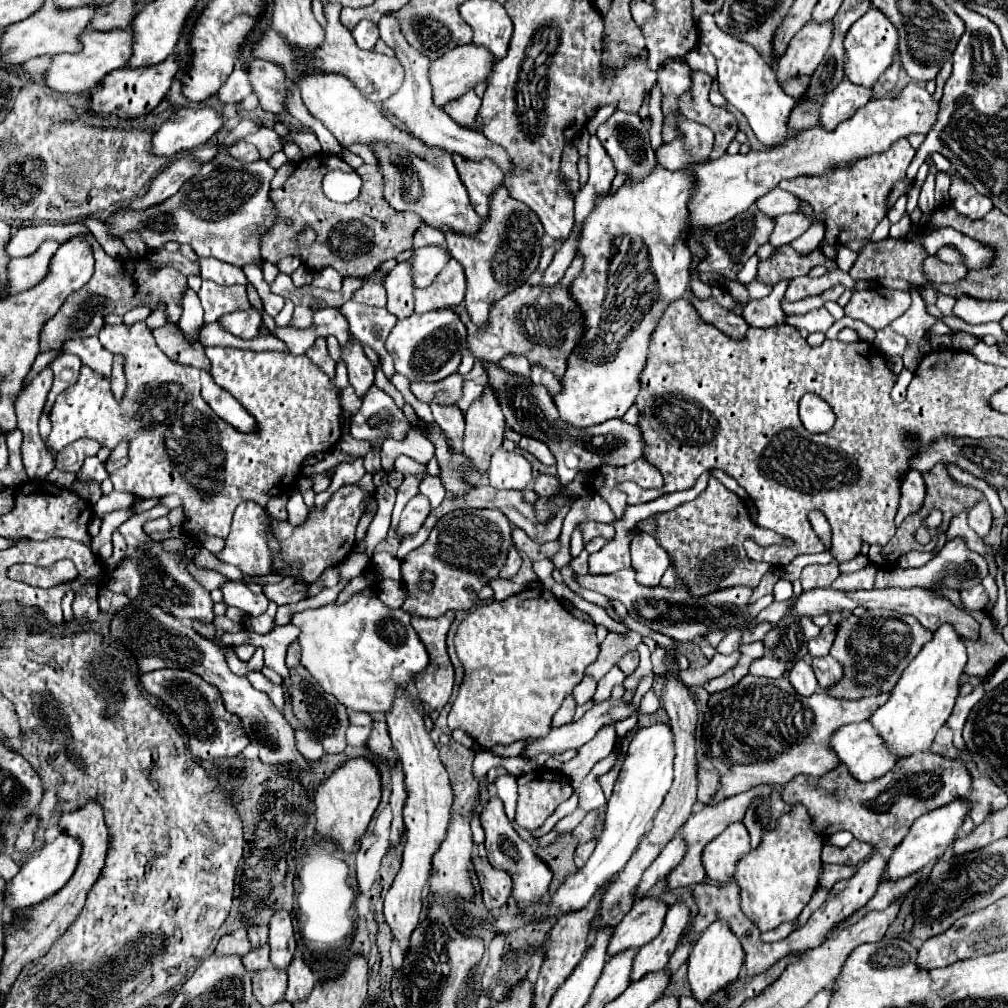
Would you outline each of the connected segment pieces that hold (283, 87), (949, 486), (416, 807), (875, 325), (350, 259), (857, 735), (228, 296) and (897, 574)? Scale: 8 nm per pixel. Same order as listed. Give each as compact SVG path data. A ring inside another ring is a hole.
M249 59L245 63L245 69L249 73L251 89L257 95L263 111L269 113L285 111L285 97L293 83L283 75L283 71L277 65L259 59Z
M935 465L931 471L923 473L923 481L927 487L927 495L925 495L925 503L923 507L909 515L903 521L903 531L905 527L909 527L909 539L913 537L915 529L921 525L921 521L925 519L925 515L931 509L939 509L943 513L943 523L941 529L947 529L949 519L953 515L957 515L959 511L969 511L971 505L975 505L975 501L979 497L983 497L977 489L967 489L967 487L957 487L955 481L951 481L951 477L947 477L947 469L943 465Z
M399 687L395 691L395 699L391 709L385 713L389 737L393 741L393 747L399 753L399 759L403 761L405 771L405 787L407 787L407 805L403 809L405 819L405 847L403 847L403 865L401 871L395 877L393 887L385 895L385 921L391 927L393 939L399 943L403 955L409 951L409 939L415 927L419 925L421 915L421 891L427 885L429 869L431 869L431 857L439 843L443 841L451 817L451 805L453 805L453 791L449 785L447 771L439 759L437 747L429 737L429 731L423 725L423 715L413 703L413 695L409 689Z
M873 287L853 293L845 307L845 315L867 323L871 329L879 331L891 325L903 315L911 305L909 291L895 291L887 287Z
M313 155L297 165L295 173L285 181L285 185L271 191L281 225L275 225L275 229L263 237L263 257L269 263L277 263L287 255L295 255L311 271L333 267L343 277L371 275L377 265L395 259L401 251L413 247L413 235L423 225L423 219L415 217L415 213L395 213L395 209L383 201L381 173L375 165L361 165L355 171L363 179L363 187L353 203L341 205L329 201L321 191L321 179L323 171L331 169L351 171L351 167L337 155ZM285 219L291 221L289 227L285 227ZM307 227L315 231L317 239L311 247L301 247L293 239Z
M867 721L843 725L831 735L827 747L835 751L839 763L845 765L857 781L881 777L895 765L895 761L887 757L887 749L883 749L879 735L875 735L875 729L871 729L871 723Z
M203 281L199 299L203 303L205 324L217 321L221 315L227 315L229 311L251 307L243 285L223 287L213 281Z
M955 537L955 539L945 543L945 547L941 549L939 555L935 555L927 565L923 565L919 569L893 569L893 571L879 569L873 587L875 589L883 589L883 587L931 587L933 581L941 579L943 581L941 587L963 591L963 589L979 585L985 577L987 577L987 561L981 555L973 553L961 537Z

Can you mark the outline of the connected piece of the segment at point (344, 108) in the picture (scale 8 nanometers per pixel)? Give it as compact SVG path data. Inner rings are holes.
M311 73L301 77L297 83L301 89L301 97L305 107L311 111L313 117L317 117L335 137L341 145L351 145L351 143L363 143L363 145L373 145L375 141L393 141L397 145L407 145L407 149L415 153L425 153L427 149L423 147L423 141L405 135L403 131L393 129L393 125L383 117L383 113L375 107L375 103L367 101L359 91L355 91L345 77L339 75L319 75Z

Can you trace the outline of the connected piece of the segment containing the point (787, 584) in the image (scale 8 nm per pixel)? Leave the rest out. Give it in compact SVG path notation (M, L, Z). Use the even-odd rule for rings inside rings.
M779 579L779 581L775 583L773 595L775 601L787 601L787 599L791 599L791 597L793 597L791 581L787 581L787 579Z

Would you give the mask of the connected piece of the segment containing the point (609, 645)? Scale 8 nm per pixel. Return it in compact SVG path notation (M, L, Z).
M609 631L605 641L601 643L597 661L587 667L587 673L599 681L615 665L615 661L621 659L621 655L635 649L639 643L641 643L641 635L637 631L625 631L625 633Z

